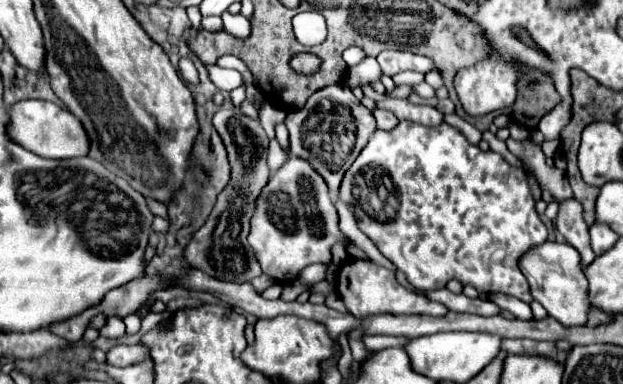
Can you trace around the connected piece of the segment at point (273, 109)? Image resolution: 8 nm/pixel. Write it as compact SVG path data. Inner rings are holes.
M269 101L263 103L259 117L261 117L261 125L263 125L263 129L265 129L270 140L275 138L275 129L273 129L275 123L281 123L285 119L285 115L287 115L287 111L283 107L277 107Z

